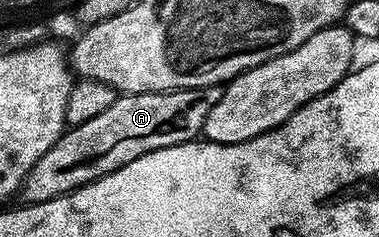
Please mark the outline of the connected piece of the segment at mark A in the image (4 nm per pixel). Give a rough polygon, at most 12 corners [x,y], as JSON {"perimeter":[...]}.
{"perimeter":[[224,86],[121,93],[65,129],[18,191],[33,206],[199,139]]}

